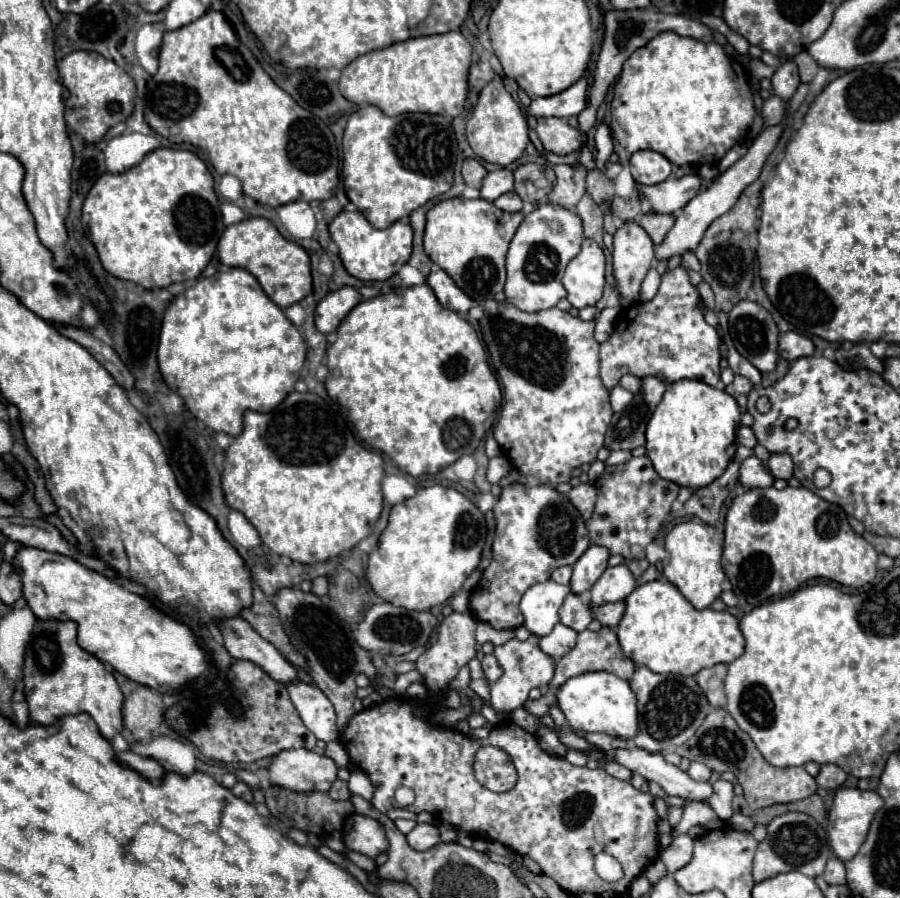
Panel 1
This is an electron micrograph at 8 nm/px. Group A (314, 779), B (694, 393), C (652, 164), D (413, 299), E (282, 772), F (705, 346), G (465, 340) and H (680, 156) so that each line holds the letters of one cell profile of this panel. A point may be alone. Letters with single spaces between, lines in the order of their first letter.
A E
B
C
D G
F
H

